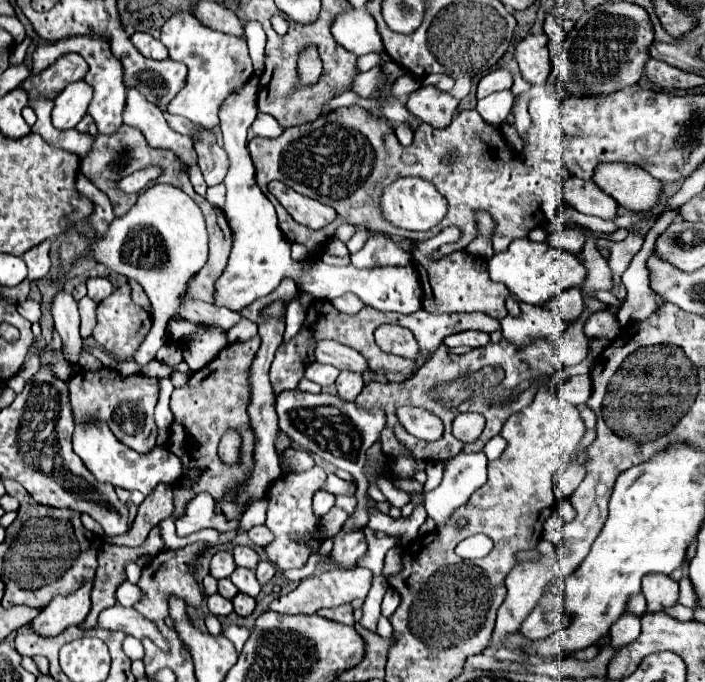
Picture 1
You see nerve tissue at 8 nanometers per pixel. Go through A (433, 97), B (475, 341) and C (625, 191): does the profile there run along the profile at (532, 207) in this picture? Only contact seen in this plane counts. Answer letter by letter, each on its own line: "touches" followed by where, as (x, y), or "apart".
A: touches (438, 127)
B: apart
C: apart

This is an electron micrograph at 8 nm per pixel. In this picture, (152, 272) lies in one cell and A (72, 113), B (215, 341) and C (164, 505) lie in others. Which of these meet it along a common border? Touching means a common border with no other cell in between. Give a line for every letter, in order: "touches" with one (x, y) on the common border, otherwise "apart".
A: apart
B: touches (216, 326)
C: apart

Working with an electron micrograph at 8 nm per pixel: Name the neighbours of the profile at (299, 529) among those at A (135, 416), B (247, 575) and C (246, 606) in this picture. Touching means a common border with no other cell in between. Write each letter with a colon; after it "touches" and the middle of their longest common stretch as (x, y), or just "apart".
A: apart
B: apart
C: apart

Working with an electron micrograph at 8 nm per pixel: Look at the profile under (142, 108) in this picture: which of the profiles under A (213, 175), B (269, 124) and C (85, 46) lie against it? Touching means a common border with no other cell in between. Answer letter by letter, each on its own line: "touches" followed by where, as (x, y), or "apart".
A: touches (200, 169)
B: apart
C: touches (125, 106)

